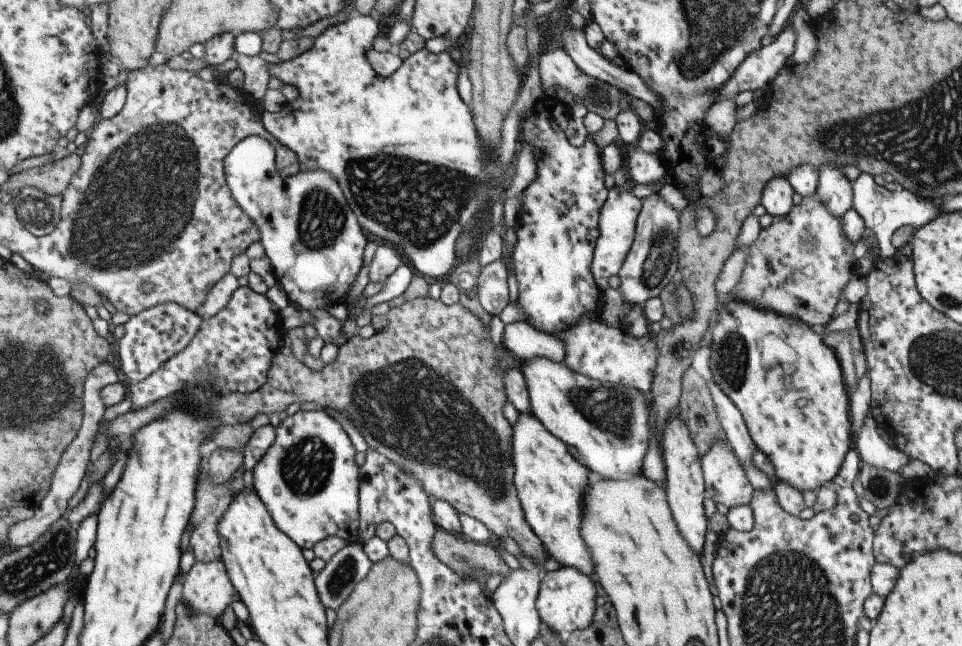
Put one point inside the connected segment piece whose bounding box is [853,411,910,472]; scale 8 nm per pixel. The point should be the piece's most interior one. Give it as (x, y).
(871, 448)

